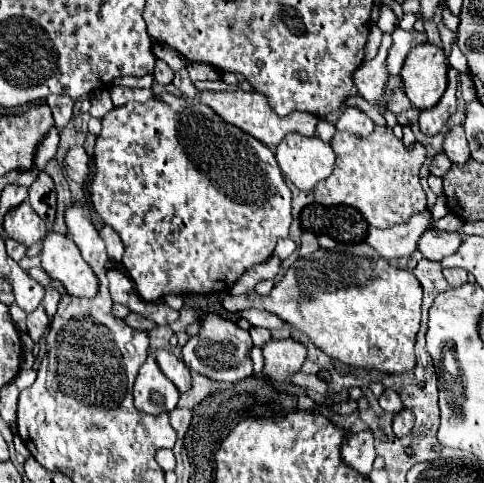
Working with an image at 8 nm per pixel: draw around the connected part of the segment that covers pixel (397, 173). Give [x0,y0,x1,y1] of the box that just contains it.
[313,125,427,229]

